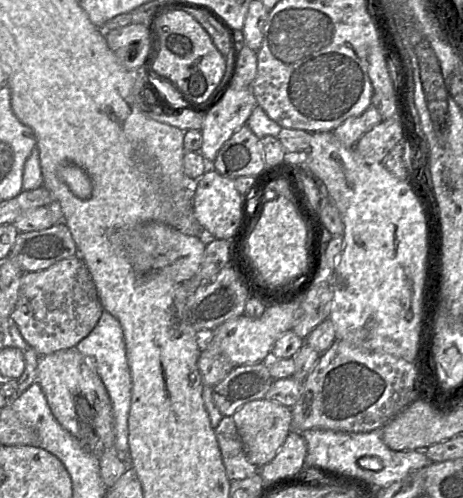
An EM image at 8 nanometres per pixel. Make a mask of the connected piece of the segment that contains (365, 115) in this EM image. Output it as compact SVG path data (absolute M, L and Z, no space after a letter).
M370 106L359 116L350 117L333 130L337 140L348 148L354 148L357 141L372 127L383 121L380 113Z

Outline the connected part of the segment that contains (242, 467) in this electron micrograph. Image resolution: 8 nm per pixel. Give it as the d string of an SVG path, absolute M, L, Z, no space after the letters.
M223 416L214 429L219 444L226 475L230 481L253 476L259 469L246 457L236 424L230 416Z

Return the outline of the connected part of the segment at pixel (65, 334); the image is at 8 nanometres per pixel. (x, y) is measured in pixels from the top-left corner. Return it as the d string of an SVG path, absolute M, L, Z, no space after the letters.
M75 256L48 269L24 273L10 318L30 348L42 356L76 347L95 328L103 310L86 265L79 256Z

